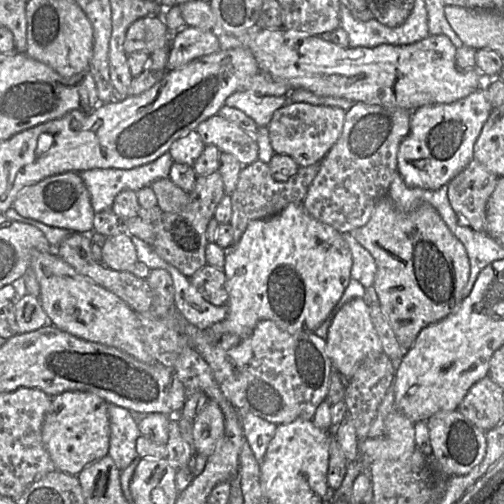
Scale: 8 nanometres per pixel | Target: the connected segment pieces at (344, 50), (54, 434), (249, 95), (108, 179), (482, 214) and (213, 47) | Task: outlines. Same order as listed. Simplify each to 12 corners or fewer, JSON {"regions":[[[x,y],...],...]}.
{"regions":[[[243,35],[260,72],[319,96],[414,111],[479,89],[445,35],[341,47]],[[53,396],[42,440],[57,471],[108,455],[108,403]],[[237,90],[225,104],[267,127],[289,95],[262,96]],[[168,152],[130,168],[80,172],[95,213],[112,208],[119,192],[168,178]],[[475,158],[448,183],[449,202],[485,232],[498,177]],[[186,26],[171,42],[167,71],[219,49],[215,32]]]}

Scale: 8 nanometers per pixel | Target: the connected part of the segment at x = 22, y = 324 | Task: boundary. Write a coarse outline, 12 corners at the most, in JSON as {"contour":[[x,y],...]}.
{"contour":[[39,297],[15,300],[18,334],[50,322]]}

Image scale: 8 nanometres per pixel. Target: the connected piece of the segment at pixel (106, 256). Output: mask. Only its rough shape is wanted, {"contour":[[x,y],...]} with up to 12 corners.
{"contour":[[125,231],[106,237],[102,264],[130,272],[138,262]]}

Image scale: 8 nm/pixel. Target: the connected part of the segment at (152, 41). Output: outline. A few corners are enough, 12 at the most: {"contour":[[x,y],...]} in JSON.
{"contour":[[144,17],[127,30],[124,49],[152,54],[168,45],[162,17]]}

